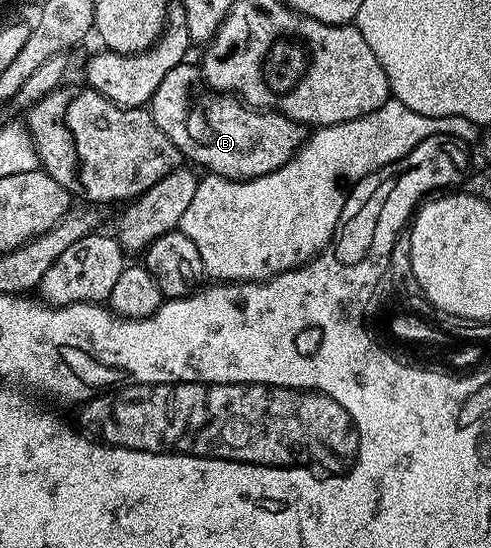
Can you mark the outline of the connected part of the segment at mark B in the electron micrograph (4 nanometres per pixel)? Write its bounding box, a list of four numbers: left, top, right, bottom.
[148,62,304,180]

